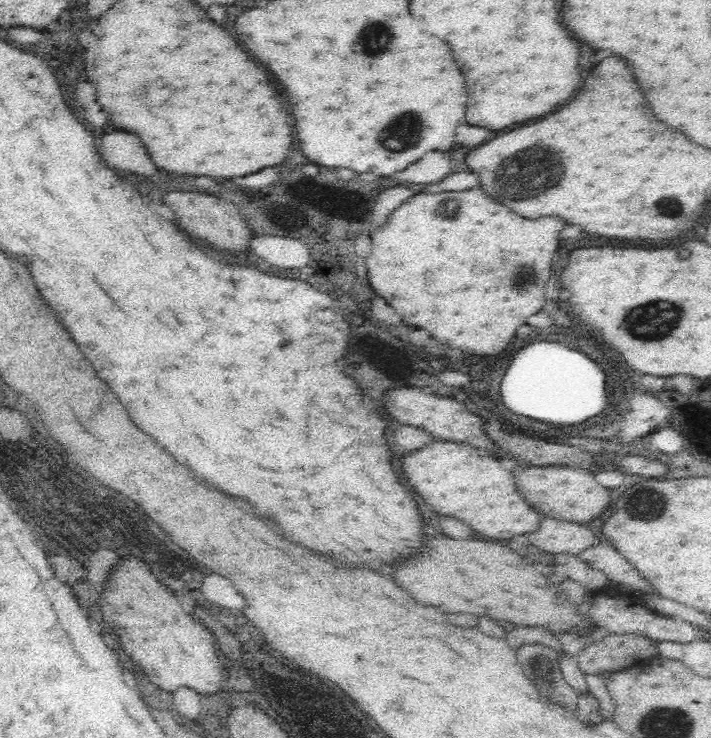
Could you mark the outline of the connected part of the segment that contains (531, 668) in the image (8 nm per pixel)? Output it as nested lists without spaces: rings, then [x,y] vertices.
[[[524,643],[515,648],[522,672],[554,703],[562,703],[576,712],[578,693],[564,680],[557,652],[542,643]]]

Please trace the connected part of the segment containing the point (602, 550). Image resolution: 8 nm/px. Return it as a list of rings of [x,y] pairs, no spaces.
[[[607,543],[590,546],[575,556],[587,562],[592,568],[603,572],[608,579],[624,585],[625,588],[653,592],[640,572],[632,568],[619,552]]]

